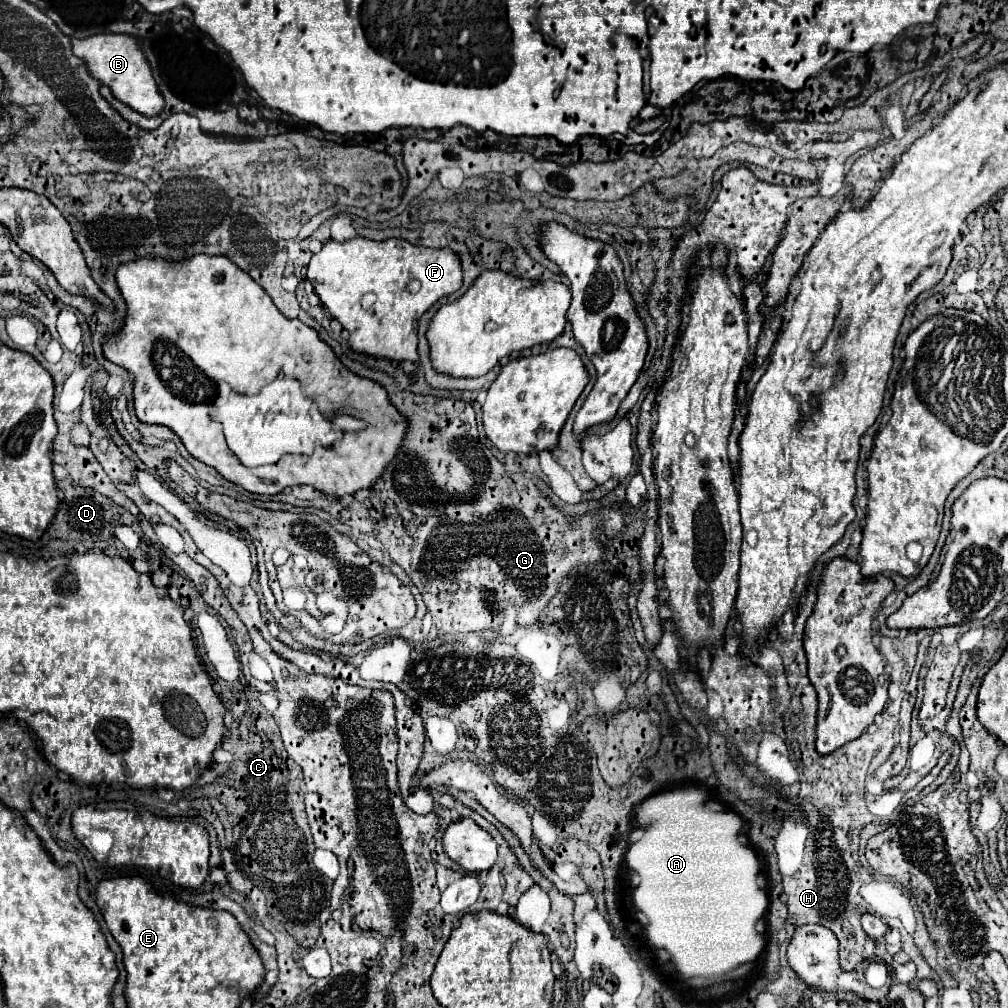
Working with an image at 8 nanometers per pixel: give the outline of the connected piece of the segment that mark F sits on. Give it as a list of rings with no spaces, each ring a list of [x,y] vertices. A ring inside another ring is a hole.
[[[354,237],[344,243],[330,239],[324,243],[320,253],[312,255],[306,279],[312,283],[316,295],[326,305],[330,315],[338,319],[346,331],[350,331],[350,345],[354,351],[376,357],[388,357],[394,361],[418,361],[418,319],[440,297],[450,295],[462,287],[460,259],[456,259],[452,251],[416,247],[404,239],[372,241],[364,237]]]

